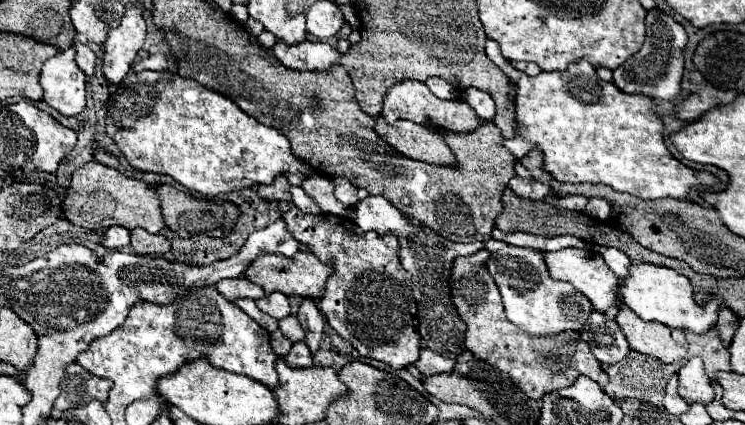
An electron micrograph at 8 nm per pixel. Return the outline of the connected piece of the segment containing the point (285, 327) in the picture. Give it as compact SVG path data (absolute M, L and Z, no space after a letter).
M289 315L289 317L281 319L281 321L279 321L279 329L281 329L293 343L305 339L305 331L303 331L303 327L301 327L301 323L297 321L295 315Z

